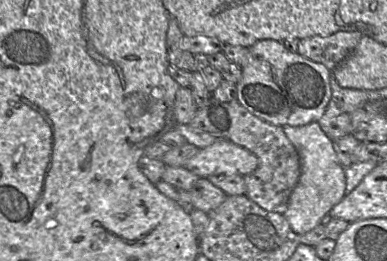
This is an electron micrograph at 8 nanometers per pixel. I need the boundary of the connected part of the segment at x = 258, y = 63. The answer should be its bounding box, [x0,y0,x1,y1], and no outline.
[236,39,331,126]

